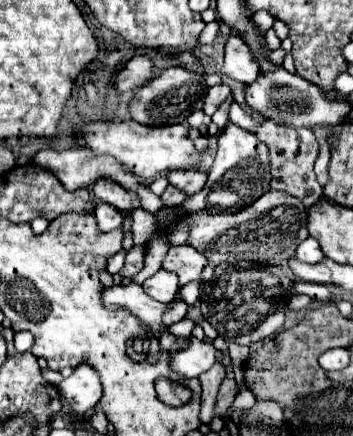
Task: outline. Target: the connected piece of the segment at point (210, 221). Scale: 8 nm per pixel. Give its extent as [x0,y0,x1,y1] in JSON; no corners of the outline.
[179,191,307,281]

